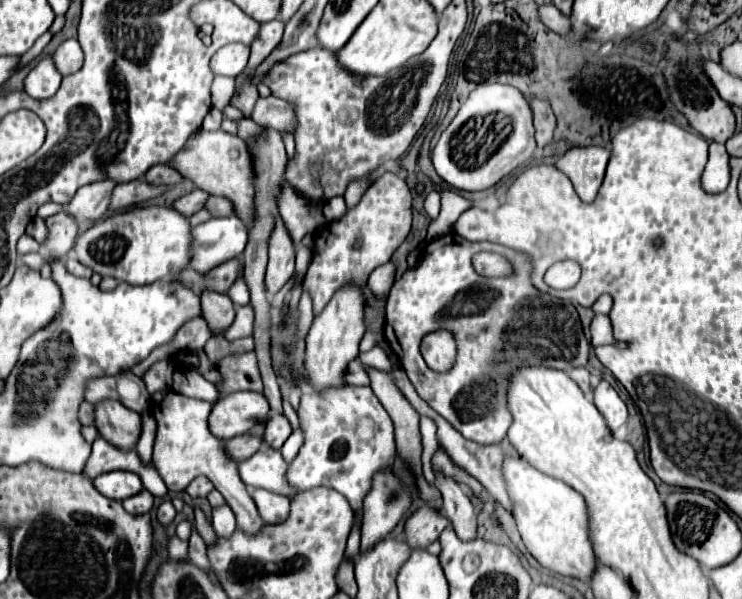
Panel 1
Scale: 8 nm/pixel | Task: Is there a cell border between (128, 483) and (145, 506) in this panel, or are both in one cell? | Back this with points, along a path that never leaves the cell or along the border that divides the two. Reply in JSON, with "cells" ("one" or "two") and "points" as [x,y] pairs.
{"cells":"two","points":[[122,502],[125,499],[128,499],[129,497],[133,497],[133,495],[140,493],[141,491],[143,491],[144,488]]}

